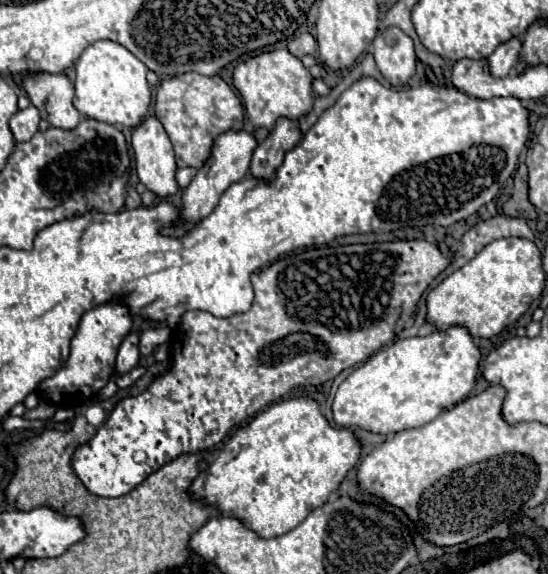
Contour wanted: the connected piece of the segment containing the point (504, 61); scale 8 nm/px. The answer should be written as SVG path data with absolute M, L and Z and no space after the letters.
M510 39L506 43L502 43L488 59L488 69L490 69L490 75L502 79L502 77L508 77L508 73L518 65L518 55L520 55L520 47L522 43L518 39Z

